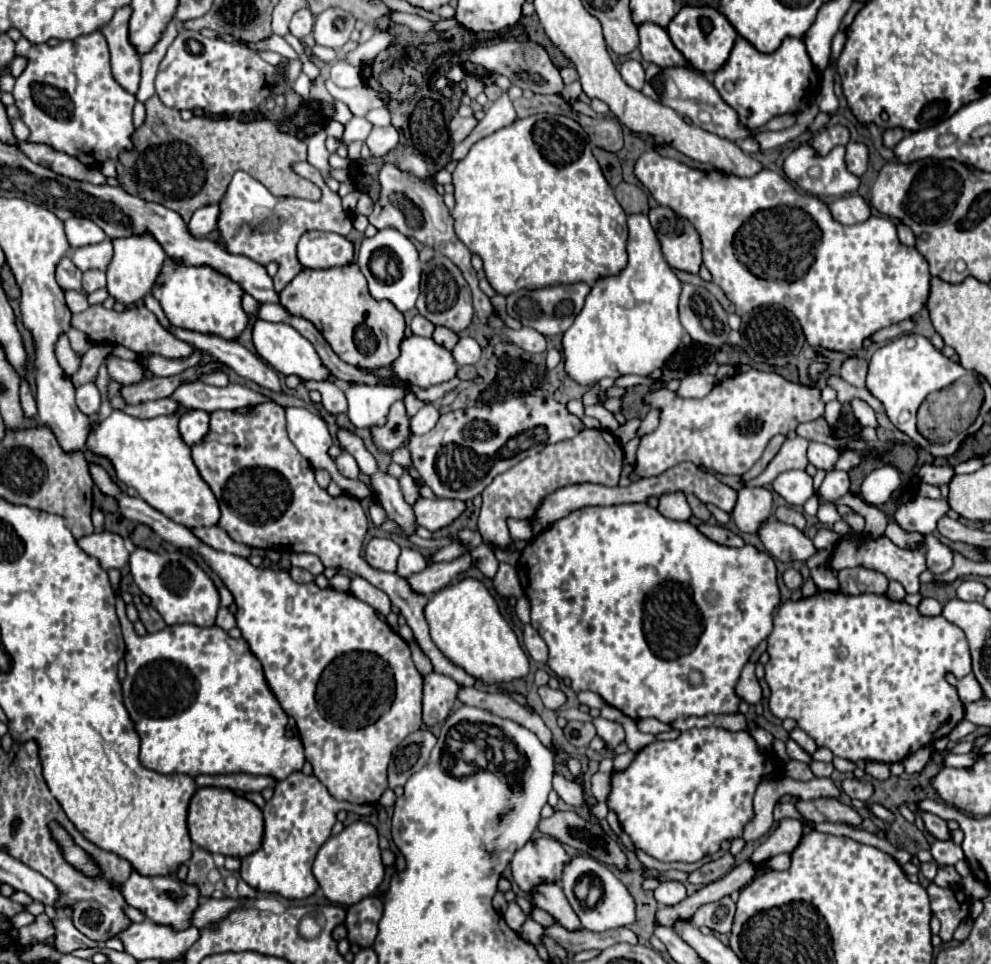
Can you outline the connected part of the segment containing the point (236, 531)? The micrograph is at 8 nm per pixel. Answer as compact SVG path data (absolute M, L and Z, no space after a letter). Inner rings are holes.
M273 402L257 404L249 414L215 410L211 414L211 432L193 446L191 452L199 474L219 502L221 518L217 526L235 542L277 552L309 552L319 556L325 568L337 566L365 578L399 606L435 672L453 678L461 686L473 686L475 680L465 670L451 664L433 644L423 612L429 598L411 590L407 578L375 570L361 558L359 544L363 544L367 534L367 516L361 502L349 494L329 496L327 490L315 482L313 466L309 466L293 442L289 442L281 406Z

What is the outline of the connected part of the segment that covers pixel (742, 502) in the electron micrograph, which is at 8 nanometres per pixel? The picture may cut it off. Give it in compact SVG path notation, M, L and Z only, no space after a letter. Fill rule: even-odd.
M741 488L731 516L741 532L757 534L771 516L771 492L767 488Z

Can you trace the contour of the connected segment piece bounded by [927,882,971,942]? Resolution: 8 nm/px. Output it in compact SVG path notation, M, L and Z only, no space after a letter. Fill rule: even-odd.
M935 882L927 886L927 894L931 900L931 912L941 922L941 940L949 942L953 940L953 932L959 926L961 920L969 916L969 898L959 888L941 888Z

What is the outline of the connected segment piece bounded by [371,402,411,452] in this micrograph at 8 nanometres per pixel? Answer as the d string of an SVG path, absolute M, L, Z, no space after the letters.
M395 402L393 410L389 412L389 422L377 430L371 430L371 434L373 434L373 440L379 450L393 452L395 448L403 446L411 436L409 418L405 414L403 402Z

